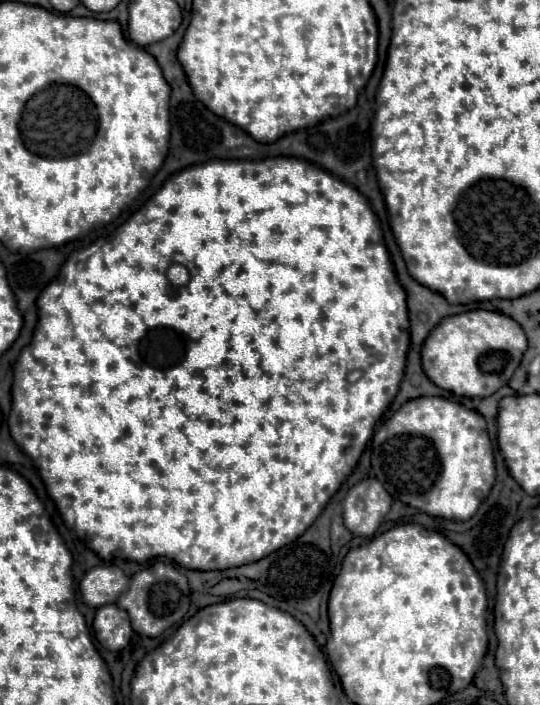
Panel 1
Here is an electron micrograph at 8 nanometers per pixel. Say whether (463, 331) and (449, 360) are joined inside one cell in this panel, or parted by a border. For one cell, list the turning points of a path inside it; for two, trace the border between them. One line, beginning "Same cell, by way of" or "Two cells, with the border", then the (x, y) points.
Same cell, by way of (444, 356)

